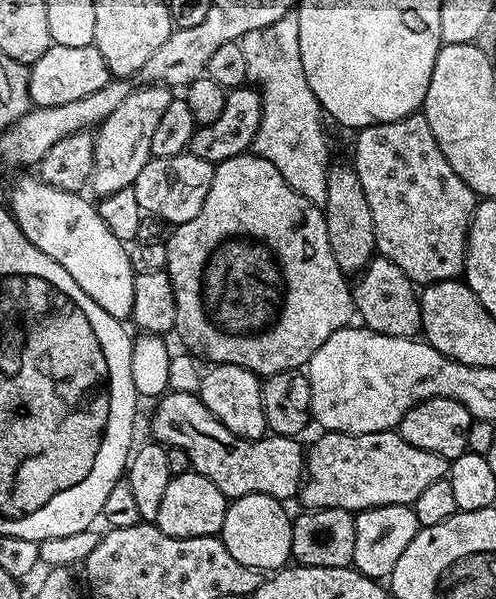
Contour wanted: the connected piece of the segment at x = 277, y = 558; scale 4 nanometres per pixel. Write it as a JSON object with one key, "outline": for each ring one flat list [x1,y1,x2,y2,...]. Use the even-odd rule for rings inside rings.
{"outline":[[265,494,233,498,226,508,219,538,226,544,230,556,246,568,275,572,289,565,292,558,292,518,284,511,285,503]]}

